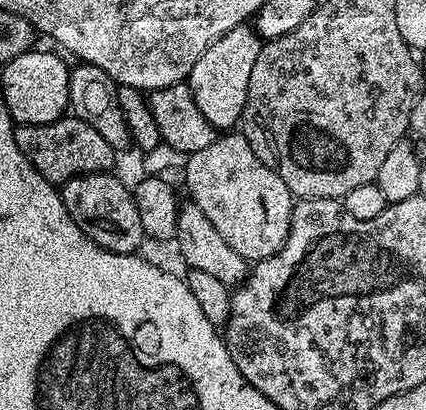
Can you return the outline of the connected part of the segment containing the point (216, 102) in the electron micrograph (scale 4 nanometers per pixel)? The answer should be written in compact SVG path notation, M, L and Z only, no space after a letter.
M249 23L236 26L224 34L200 58L196 66L192 66L188 83L196 98L196 106L215 130L230 130L241 121L242 111L248 102L248 82L252 78L252 70L256 67L256 58L260 58L260 50L264 41Z

